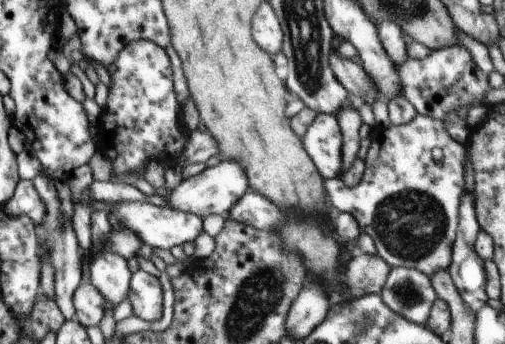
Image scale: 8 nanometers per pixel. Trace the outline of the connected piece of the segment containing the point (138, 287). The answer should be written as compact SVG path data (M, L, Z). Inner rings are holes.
M143 270L131 275L128 299L133 315L144 321L159 321L163 313L163 290L159 279Z

